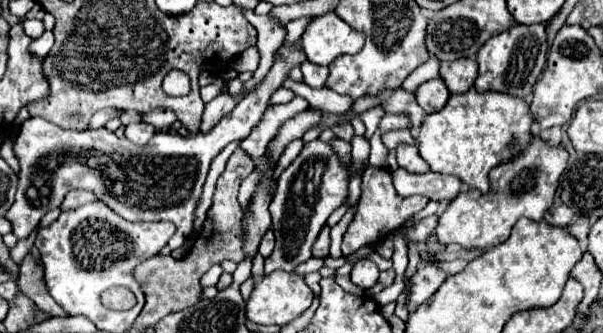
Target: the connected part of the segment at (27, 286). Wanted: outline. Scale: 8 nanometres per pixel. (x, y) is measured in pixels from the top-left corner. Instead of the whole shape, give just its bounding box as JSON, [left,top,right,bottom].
[19,256,68,317]

